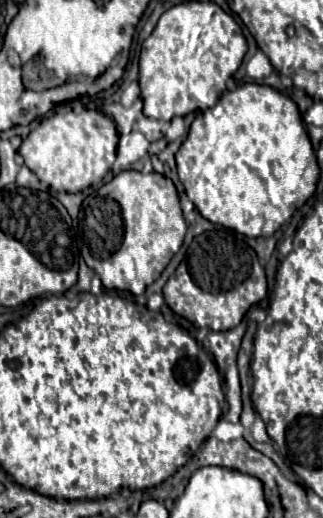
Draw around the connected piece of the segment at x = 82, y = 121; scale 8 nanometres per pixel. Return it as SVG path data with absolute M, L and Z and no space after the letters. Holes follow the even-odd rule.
M84 110L80 114L54 114L50 118L44 118L28 134L18 152L24 158L24 164L40 178L40 182L46 182L52 190L82 192L88 186L100 184L112 168L114 148L118 146L118 132L114 132L114 124L110 130L108 122L112 124L112 120L104 118L104 114L92 110ZM104 132L108 140L104 138Z

